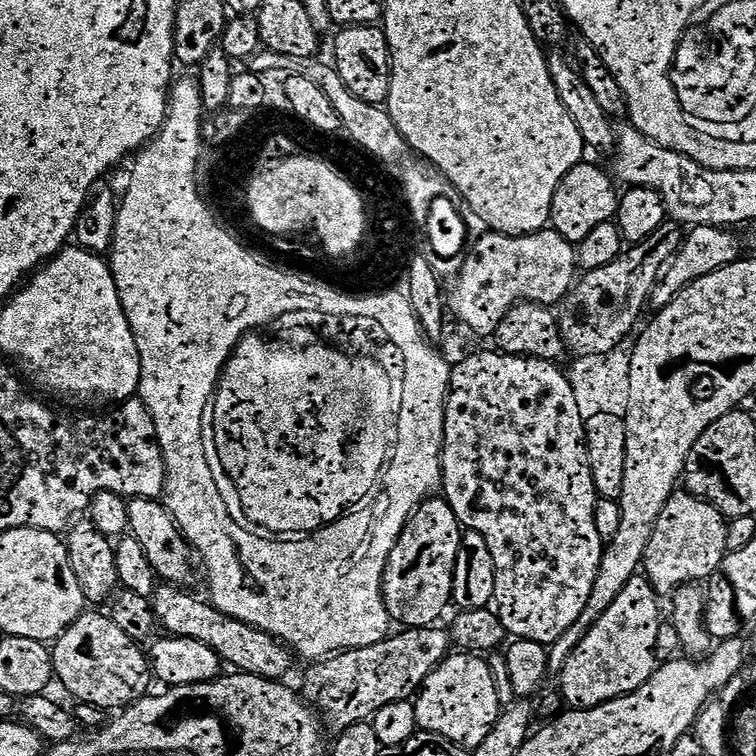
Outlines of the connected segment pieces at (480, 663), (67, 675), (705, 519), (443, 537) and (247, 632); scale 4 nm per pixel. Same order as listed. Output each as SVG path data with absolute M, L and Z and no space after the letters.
M449 654L424 679L414 703L419 727L436 736L445 736L464 750L475 750L500 721L500 688L491 663L480 654Z
M91 610L81 612L77 620L54 641L51 654L55 679L61 680L65 690L77 696L75 699L81 704L93 704L95 708L105 710L123 710L134 701L149 695L148 683L154 680L149 657L139 643L128 637L125 630L112 621L111 615L104 613L103 616Z
M687 490L673 492L652 532L642 565L657 592L672 594L684 585L704 582L707 576L719 573L730 551L727 523L724 513L711 500L693 496Z
M439 496L425 499L408 520L403 534L395 544L388 559L387 570L384 572L382 591L384 605L387 606L389 617L396 623L400 622L405 629L433 627L448 604L453 601L453 582L456 576L457 556L460 552L463 529L455 510Z
M157 587L150 601L157 621L165 633L205 643L217 652L221 661L228 663L229 660L234 666L233 669L248 672L251 676L267 676L270 680L280 680L284 672L283 664L294 660L293 653L283 643L278 642L275 636L262 631L255 633L256 653L251 656L250 653L244 652L248 648L248 639L254 636L253 629L241 620L232 620L226 614L222 614L207 599L199 600L198 597L191 596L183 587Z

